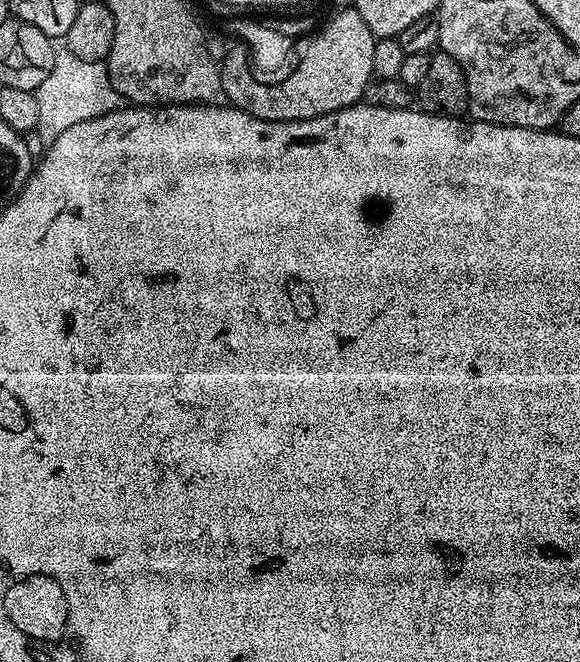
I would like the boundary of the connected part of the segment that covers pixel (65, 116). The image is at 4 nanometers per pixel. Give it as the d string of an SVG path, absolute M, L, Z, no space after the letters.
M67 50L57 51L50 74L35 90L35 101L38 105L38 122L34 130L46 146L56 141L58 135L71 126L116 112L126 104L124 96L114 90L109 80L108 67L103 61L78 58Z

